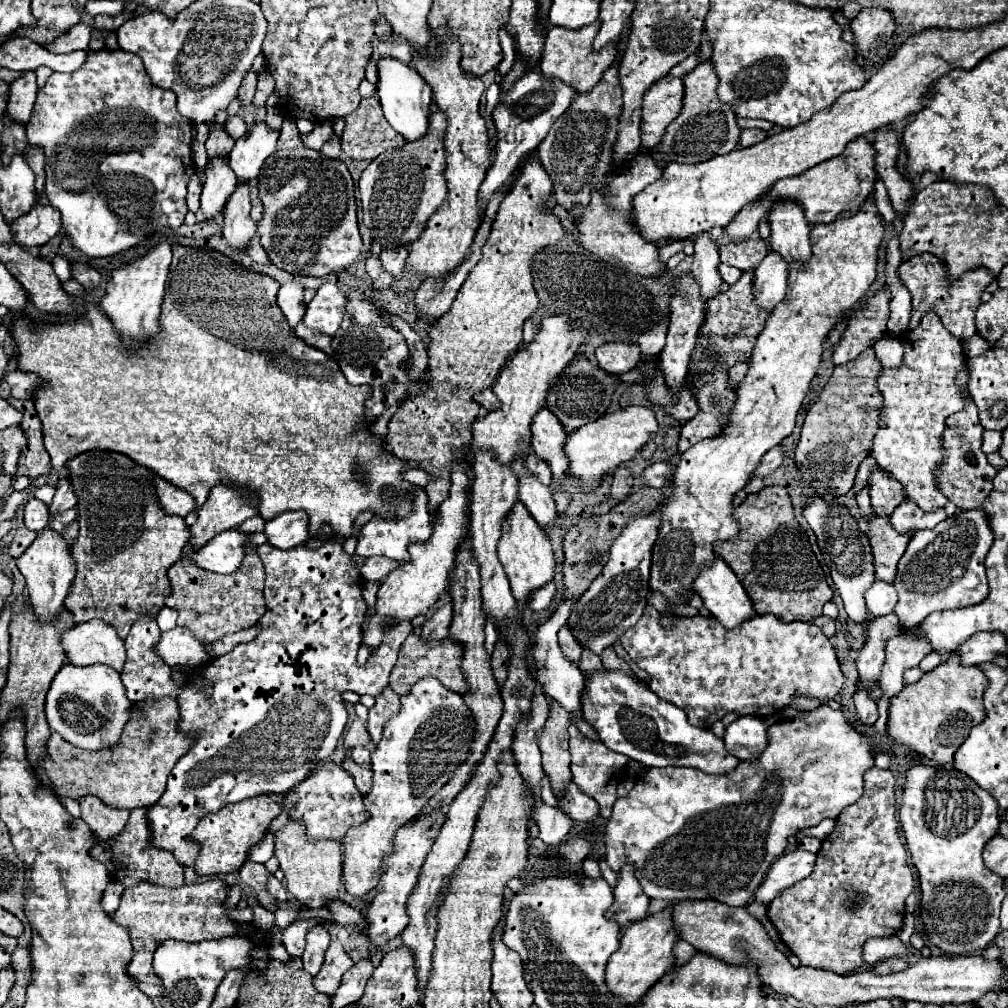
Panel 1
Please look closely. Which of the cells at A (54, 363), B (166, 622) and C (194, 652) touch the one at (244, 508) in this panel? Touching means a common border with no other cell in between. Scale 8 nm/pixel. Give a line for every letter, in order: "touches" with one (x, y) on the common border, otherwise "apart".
A: touches (220, 484)
B: apart
C: apart

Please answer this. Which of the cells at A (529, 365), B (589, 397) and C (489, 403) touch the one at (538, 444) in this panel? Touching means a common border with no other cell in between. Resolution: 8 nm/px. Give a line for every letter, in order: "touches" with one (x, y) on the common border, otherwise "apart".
A: touches (531, 422)
B: touches (556, 419)
C: apart

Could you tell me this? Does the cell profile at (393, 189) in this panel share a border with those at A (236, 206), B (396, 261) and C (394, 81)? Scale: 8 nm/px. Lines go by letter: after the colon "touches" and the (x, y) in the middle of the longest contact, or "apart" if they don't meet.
A: apart
B: touches (393, 247)
C: touches (424, 134)

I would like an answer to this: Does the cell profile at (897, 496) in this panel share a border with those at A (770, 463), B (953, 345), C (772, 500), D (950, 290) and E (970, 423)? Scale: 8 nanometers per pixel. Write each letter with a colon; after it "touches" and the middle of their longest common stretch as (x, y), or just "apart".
A: apart
B: touches (896, 479)
C: apart
D: apart
E: apart

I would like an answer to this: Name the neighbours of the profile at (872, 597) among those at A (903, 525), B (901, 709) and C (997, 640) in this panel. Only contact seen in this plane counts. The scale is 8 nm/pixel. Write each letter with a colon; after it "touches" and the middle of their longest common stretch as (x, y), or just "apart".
A: apart
B: apart
C: apart

